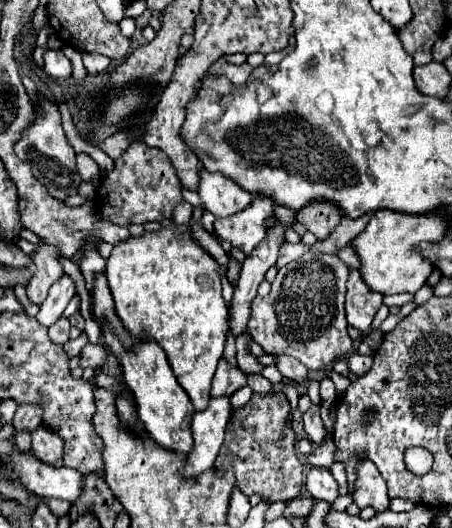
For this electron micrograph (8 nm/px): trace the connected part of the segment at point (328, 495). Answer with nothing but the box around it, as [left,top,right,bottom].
[306,466,338,502]

